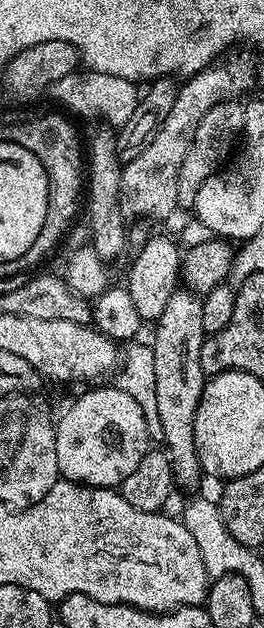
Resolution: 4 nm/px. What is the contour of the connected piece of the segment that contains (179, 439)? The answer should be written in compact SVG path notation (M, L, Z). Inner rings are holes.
M179 287L167 302L163 315L155 322L153 362L155 363L155 399L159 406L159 423L167 454L173 464L176 480L193 481L202 476L195 451L195 411L206 383L203 367L199 367L199 351L207 334L203 331L201 297L188 287Z

